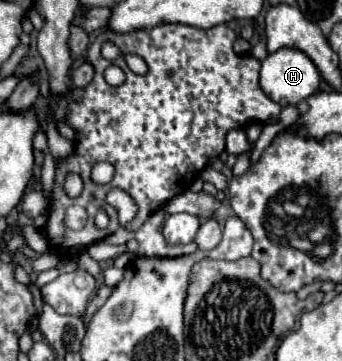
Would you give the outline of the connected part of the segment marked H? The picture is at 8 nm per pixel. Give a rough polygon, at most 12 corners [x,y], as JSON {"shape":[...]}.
{"shape":[[298,49],[262,61],[260,87],[278,105],[298,105],[320,85]]}

